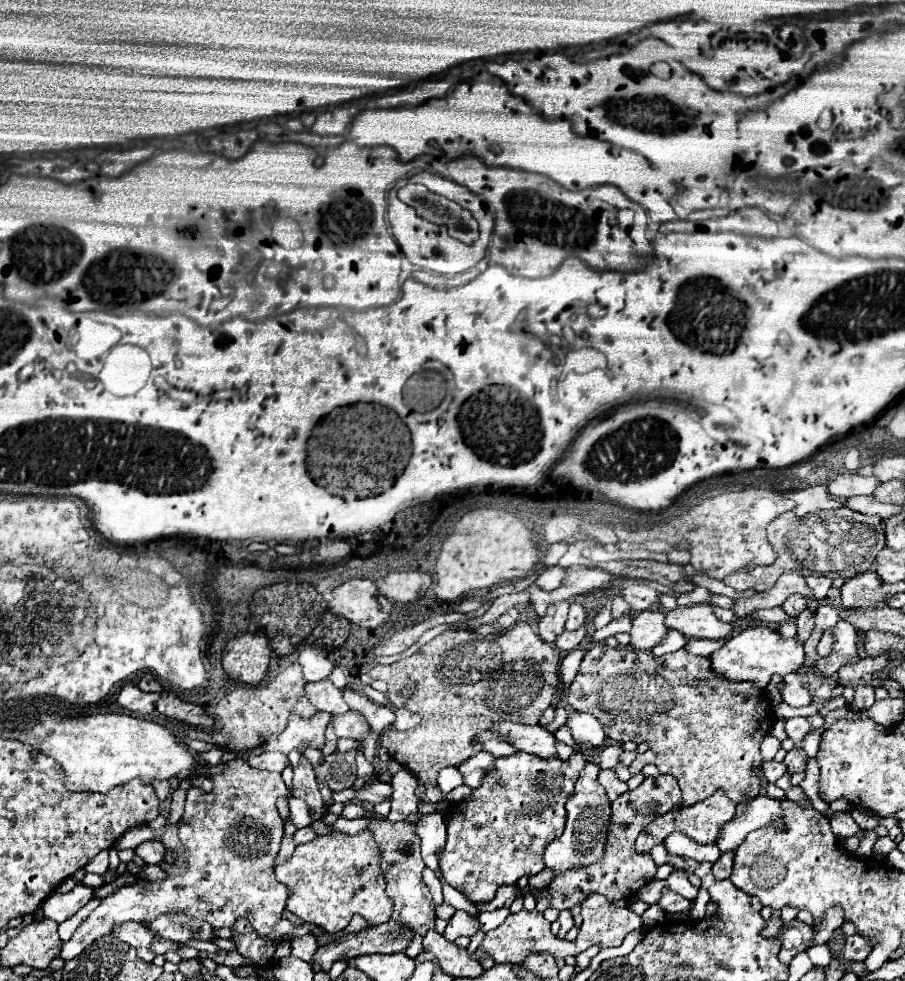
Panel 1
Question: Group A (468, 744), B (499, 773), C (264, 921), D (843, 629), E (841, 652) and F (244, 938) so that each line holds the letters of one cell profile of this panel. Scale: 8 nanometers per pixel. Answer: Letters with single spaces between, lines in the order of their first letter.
A
B
C
D E
F

